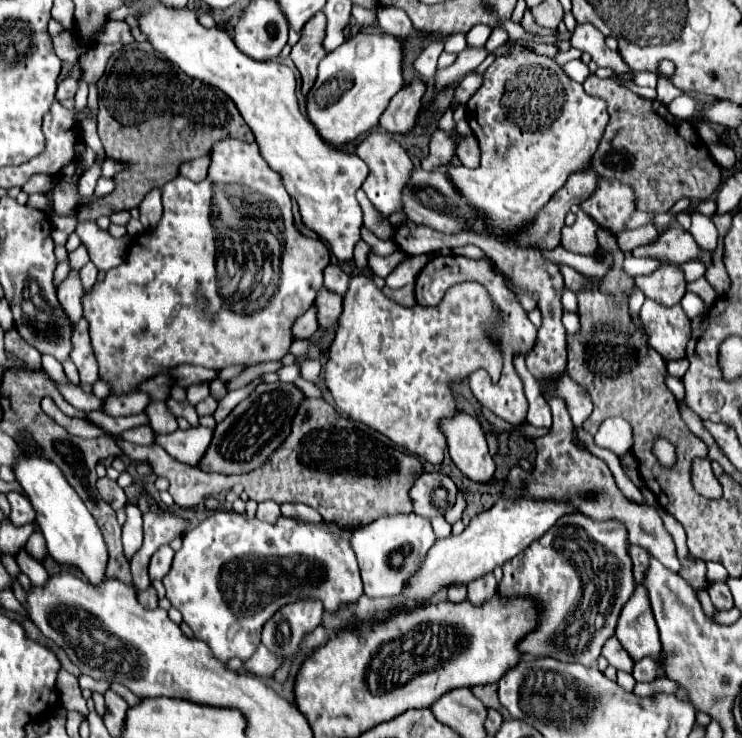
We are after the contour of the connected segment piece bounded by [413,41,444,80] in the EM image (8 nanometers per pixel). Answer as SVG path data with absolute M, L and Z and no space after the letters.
M431 41L429 46L414 61L413 66L416 71L427 80L433 79L437 69L437 61L443 49L444 43L442 41Z

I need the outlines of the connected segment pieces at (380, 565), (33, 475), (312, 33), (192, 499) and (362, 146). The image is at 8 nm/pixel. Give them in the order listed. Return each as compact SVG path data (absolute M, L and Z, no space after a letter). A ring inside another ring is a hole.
M386 515L378 521L356 529L352 535L352 547L360 565L364 595L370 599L376 597L396 597L404 591L412 573L418 571L428 549L436 543L434 531L428 519L420 515Z
M22 431L22 437L16 443L20 447L20 457L12 465L12 471L36 511L36 521L48 543L48 553L58 563L70 563L80 567L90 583L100 583L104 579L108 551L106 551L102 533L94 523L94 517L88 513L82 499L66 481L64 473L48 457L44 457L42 449L30 439L28 431Z
M318 13L302 27L302 37L292 47L290 57L302 75L302 93L304 95L308 95L308 91L312 89L312 85L316 81L318 63L326 55L326 51L322 47L324 37L326 37L326 17L324 17L324 13Z
M118 439L118 445L124 449L124 453L130 453L130 457L134 459L144 459L150 465L154 465L154 473L158 477L166 477L170 481L170 495L174 497L174 503L180 507L196 507L198 503L202 503L206 497L214 497L218 495L220 487L232 487L232 477L222 477L222 475L208 475L204 471L200 471L194 465L186 465L178 459L172 459L162 447L158 445L134 445L134 443L122 443L122 439Z
M374 131L374 133L368 133L366 139L356 145L354 153L370 169L370 175L364 181L362 189L368 195L368 199L374 203L374 207L386 217L390 217L394 211L402 211L402 187L408 183L408 177L414 165L406 155L406 151L400 147L400 143L394 141L392 135L386 131Z

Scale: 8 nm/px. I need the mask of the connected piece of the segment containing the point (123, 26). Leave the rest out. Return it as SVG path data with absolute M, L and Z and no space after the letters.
M108 21L106 23L106 31L102 35L98 35L100 43L122 43L122 45L130 45L134 43L130 25L126 21Z

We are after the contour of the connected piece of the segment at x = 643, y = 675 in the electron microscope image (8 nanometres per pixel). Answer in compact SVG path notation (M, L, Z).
M646 657L646 659L640 659L640 661L636 661L634 663L634 667L632 667L632 677L636 679L636 681L652 681L654 679L654 659L652 657Z

